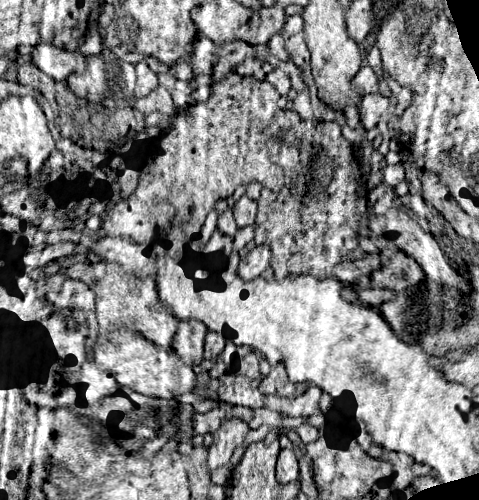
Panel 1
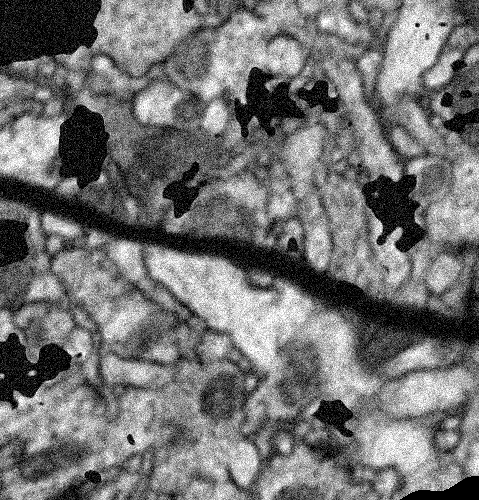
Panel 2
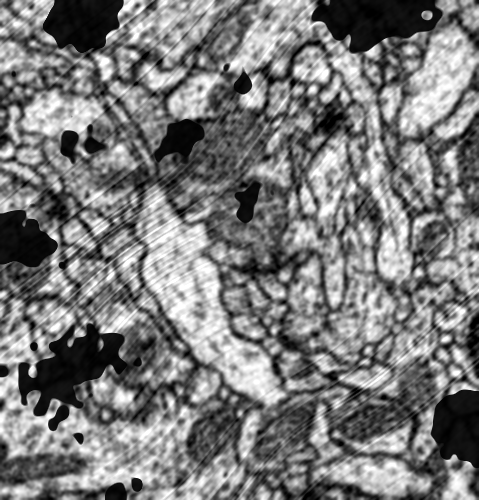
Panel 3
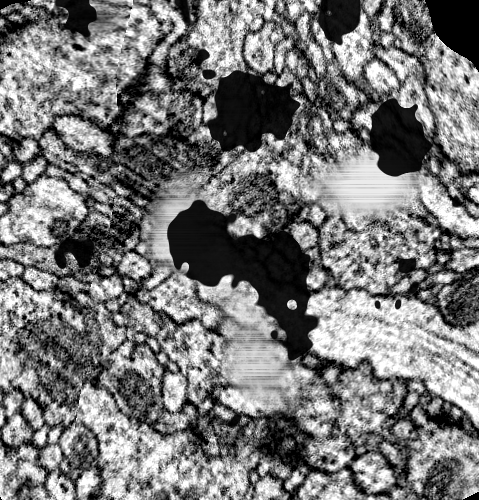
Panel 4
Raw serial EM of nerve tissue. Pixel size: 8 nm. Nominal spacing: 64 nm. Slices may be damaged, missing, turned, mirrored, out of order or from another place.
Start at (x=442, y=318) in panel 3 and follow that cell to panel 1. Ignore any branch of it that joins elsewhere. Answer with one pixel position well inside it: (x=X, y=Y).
(x=393, y=174)

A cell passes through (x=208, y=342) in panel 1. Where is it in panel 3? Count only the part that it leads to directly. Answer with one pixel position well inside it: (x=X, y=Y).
(x=204, y=386)

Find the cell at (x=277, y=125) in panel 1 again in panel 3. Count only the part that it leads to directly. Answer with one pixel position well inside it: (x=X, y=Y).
(x=365, y=317)

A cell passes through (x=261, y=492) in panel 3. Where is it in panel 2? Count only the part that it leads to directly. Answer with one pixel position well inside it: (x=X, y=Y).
(x=283, y=442)

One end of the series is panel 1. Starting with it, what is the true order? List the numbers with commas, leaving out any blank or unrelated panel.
1, 4, 2, 3

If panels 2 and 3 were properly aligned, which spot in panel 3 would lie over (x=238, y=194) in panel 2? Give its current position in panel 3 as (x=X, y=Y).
(x=272, y=176)

